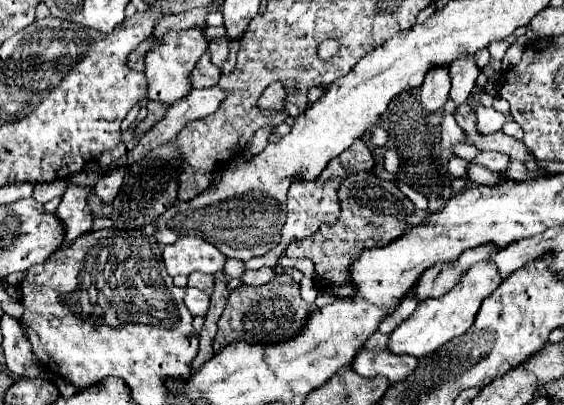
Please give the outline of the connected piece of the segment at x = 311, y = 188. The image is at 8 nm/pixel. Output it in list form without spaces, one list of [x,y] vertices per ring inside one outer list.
[[[361,139],[361,141],[355,141],[345,153],[341,153],[337,159],[333,159],[321,173],[321,177],[317,181],[295,181],[289,189],[289,195],[287,195],[287,223],[283,227],[283,237],[281,237],[281,245],[277,245],[277,249],[271,249],[267,255],[263,257],[257,257],[257,259],[251,259],[249,263],[245,263],[247,269],[261,269],[261,267],[275,267],[281,253],[285,251],[285,247],[295,241],[295,239],[301,239],[301,237],[307,237],[307,235],[313,235],[321,223],[333,223],[337,221],[337,213],[339,213],[339,201],[337,201],[337,185],[341,183],[343,177],[347,177],[349,173],[353,171],[369,171],[373,169],[375,161],[373,161],[373,155],[367,147],[367,143]]]

